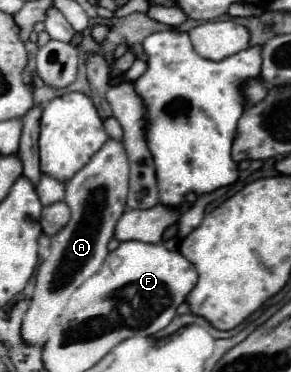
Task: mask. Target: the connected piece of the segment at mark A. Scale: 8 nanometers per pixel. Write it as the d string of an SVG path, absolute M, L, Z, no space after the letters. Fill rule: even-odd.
M108 140L90 162L66 182L66 204L72 210L70 222L52 236L52 256L46 258L36 276L36 290L32 304L22 322L22 338L28 344L42 344L46 330L66 308L74 290L94 276L108 256L108 242L120 216L126 212L130 164L126 148L118 140ZM90 190L90 192L88 192Z

